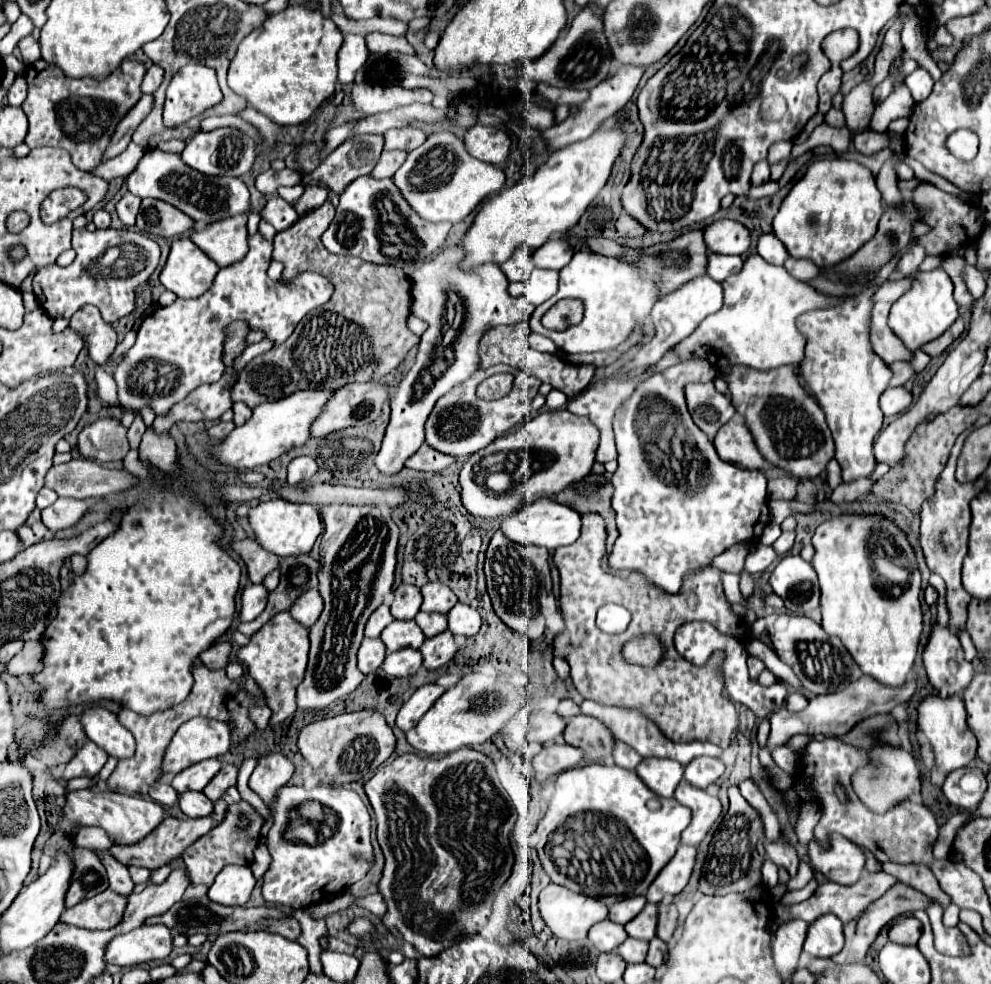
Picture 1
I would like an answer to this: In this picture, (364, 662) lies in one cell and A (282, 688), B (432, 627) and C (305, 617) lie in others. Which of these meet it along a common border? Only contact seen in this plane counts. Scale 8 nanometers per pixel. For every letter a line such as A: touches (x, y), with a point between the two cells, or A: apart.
A: apart
B: apart
C: apart

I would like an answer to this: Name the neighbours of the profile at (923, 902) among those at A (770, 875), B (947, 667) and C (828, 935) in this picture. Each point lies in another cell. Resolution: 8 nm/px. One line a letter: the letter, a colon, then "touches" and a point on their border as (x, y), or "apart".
A: apart
B: apart
C: touches (844, 941)

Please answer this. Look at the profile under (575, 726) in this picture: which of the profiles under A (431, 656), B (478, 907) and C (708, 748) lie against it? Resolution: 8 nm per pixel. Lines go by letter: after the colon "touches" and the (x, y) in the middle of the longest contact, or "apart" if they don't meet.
A: apart
B: apart
C: touches (603, 724)

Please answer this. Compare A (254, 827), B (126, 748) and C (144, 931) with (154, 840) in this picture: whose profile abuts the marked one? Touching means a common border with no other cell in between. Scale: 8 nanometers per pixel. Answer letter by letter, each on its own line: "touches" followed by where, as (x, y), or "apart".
A: touches (207, 832)
B: apart
C: apart

